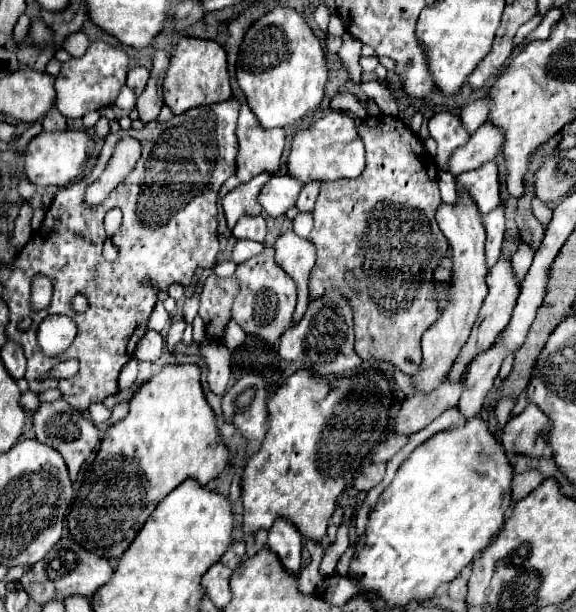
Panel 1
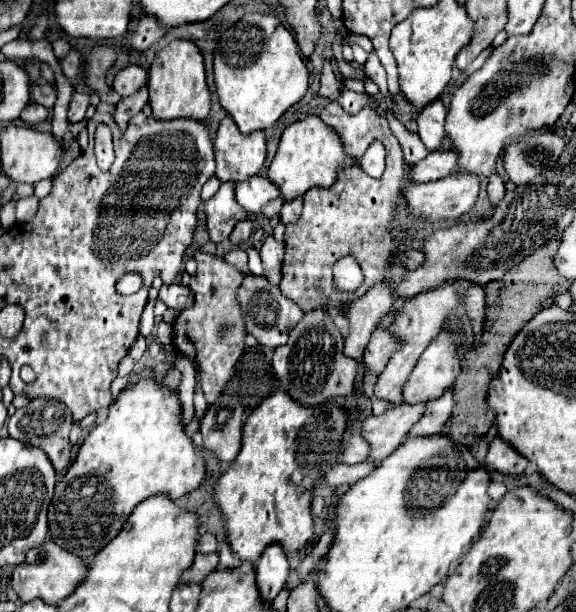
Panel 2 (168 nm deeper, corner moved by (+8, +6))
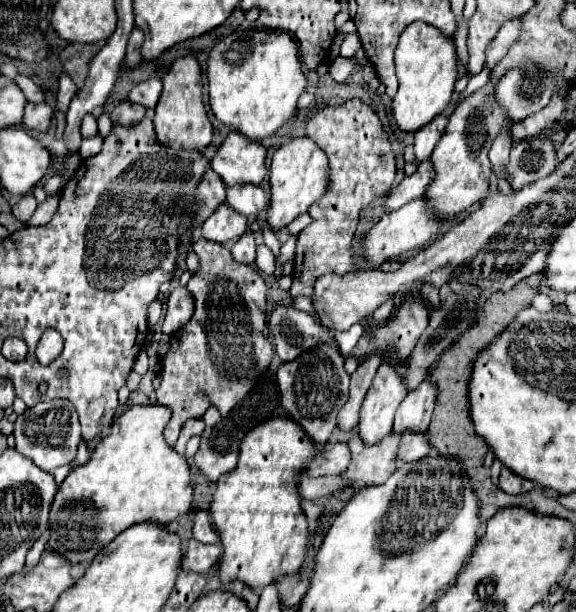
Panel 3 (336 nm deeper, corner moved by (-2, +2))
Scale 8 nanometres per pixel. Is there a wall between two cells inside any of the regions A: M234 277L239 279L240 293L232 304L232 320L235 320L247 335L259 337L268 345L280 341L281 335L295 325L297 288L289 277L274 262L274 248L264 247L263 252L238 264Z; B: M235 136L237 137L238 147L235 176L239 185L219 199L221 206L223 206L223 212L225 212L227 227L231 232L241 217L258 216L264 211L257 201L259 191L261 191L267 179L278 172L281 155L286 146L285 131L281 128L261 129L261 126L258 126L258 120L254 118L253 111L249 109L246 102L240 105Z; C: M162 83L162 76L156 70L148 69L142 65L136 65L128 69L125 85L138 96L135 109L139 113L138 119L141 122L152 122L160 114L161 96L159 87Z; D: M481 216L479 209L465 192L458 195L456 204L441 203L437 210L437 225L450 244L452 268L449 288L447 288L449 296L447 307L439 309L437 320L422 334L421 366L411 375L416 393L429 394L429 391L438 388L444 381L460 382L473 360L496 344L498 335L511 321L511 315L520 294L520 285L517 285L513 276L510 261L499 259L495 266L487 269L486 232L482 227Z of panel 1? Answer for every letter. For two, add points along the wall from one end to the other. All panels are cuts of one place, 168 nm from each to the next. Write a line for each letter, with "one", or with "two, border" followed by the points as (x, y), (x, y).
A: one
B: two, border (272, 174), (261, 172), (247, 181), (239, 183)
C: two, border (151, 70), (146, 83), (139, 96)
D: two, border (488, 269), (485, 277), (486, 295), (468, 338), (445, 375), (446, 380)

